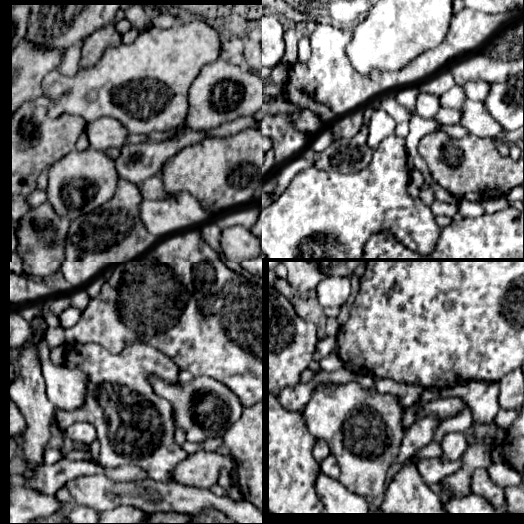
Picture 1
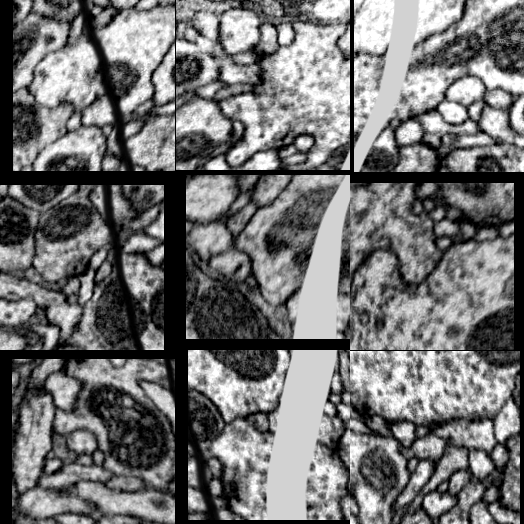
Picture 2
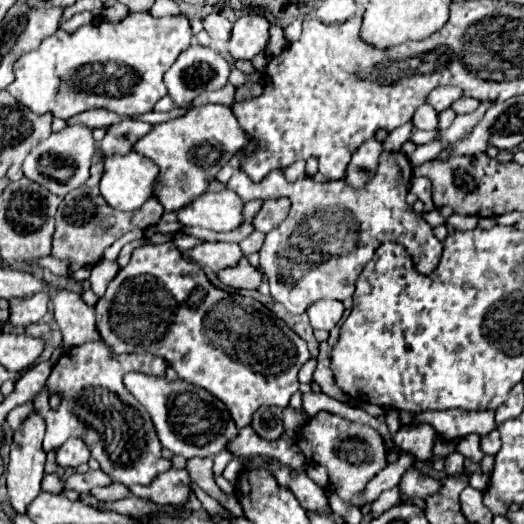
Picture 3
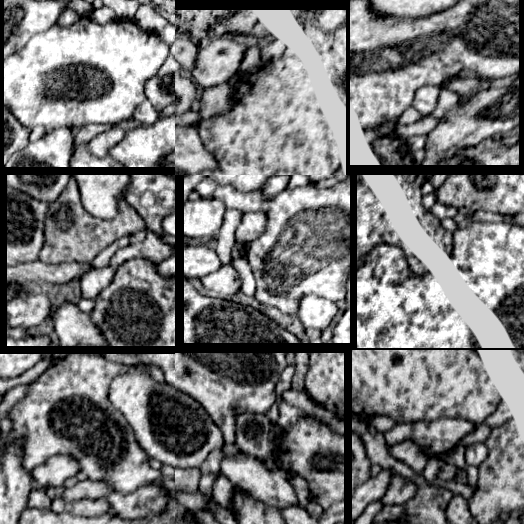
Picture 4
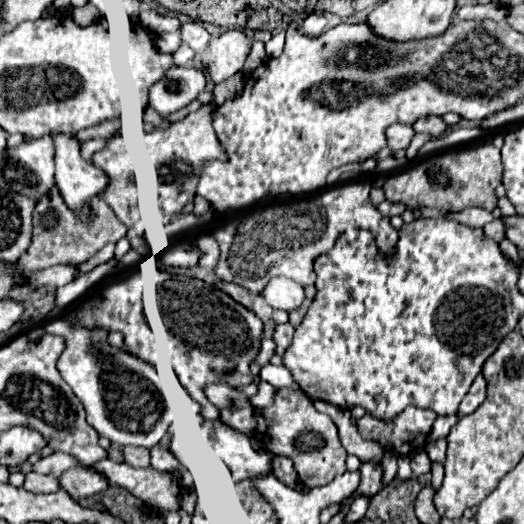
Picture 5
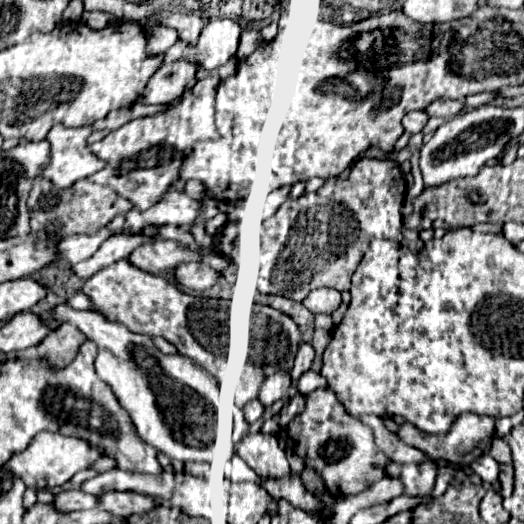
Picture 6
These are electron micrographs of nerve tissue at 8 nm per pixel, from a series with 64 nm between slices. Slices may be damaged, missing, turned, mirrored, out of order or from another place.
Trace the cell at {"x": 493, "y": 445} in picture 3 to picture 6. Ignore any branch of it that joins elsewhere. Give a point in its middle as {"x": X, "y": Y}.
{"x": 500, "y": 452}

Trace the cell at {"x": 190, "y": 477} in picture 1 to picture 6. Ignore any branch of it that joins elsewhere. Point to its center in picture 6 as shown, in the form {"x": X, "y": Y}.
{"x": 125, "y": 504}

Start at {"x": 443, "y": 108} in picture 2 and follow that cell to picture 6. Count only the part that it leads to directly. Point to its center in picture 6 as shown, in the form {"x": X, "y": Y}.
{"x": 415, "y": 122}

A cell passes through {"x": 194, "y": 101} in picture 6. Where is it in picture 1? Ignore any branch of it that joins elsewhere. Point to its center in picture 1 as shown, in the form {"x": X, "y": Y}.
{"x": 220, "y": 173}

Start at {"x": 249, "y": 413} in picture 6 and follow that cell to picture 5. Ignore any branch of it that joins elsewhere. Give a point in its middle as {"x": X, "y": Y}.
{"x": 237, "y": 410}

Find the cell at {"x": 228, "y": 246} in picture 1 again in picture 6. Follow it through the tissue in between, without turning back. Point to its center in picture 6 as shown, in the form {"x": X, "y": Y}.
{"x": 157, "y": 256}

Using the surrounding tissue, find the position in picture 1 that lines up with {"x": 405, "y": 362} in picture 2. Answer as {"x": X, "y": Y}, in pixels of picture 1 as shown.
{"x": 412, "y": 325}

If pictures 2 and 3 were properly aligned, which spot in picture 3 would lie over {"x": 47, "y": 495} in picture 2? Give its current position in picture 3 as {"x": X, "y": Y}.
{"x": 46, "y": 507}

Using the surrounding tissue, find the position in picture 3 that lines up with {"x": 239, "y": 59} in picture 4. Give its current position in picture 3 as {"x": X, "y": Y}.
{"x": 262, "y": 37}

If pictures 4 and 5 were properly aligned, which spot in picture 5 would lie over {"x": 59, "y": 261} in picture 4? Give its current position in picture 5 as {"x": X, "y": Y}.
{"x": 33, "y": 269}

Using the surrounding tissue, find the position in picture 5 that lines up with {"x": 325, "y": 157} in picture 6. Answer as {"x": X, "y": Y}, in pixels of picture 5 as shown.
{"x": 301, "y": 172}

